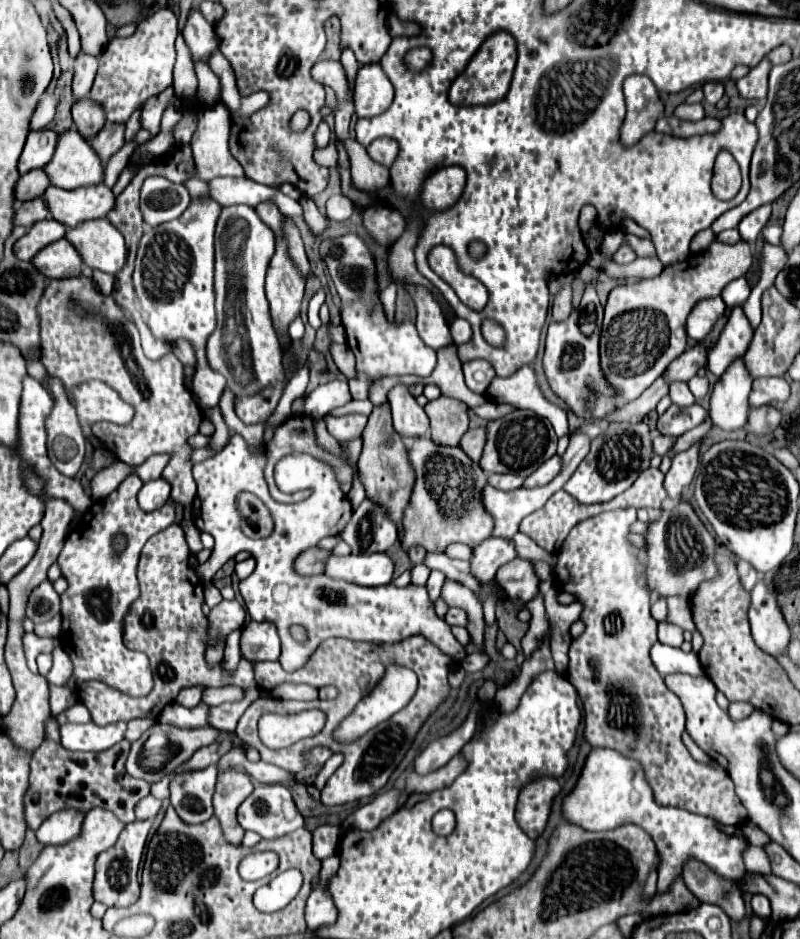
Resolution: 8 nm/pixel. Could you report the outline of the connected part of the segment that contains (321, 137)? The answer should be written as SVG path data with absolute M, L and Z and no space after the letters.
M322 121L322 123L320 123L320 127L316 129L316 149L326 147L326 145L328 145L328 141L330 141L330 135L332 135L330 127Z

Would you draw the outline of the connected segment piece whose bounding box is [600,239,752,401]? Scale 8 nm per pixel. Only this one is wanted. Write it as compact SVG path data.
M742 239L734 245L724 245L714 241L704 253L692 253L686 261L664 267L664 271L658 277L644 279L634 285L614 287L610 291L604 311L604 327L602 327L604 331L602 331L602 349L600 349L602 371L608 383L616 387L626 401L634 401L636 397L640 397L654 383L654 379L658 379L660 373L686 349L686 317L690 315L696 301L720 295L724 285L730 283L732 279L744 277L750 265L752 265L750 243Z

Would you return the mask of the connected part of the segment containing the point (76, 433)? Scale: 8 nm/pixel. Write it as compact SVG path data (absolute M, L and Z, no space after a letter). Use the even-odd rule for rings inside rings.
M50 379L50 389L56 397L52 415L46 421L48 429L48 455L54 467L68 477L74 477L84 463L86 439L80 431L74 407L68 403L64 387L58 379Z

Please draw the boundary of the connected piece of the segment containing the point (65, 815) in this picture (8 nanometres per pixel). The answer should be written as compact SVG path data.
M72 809L56 811L48 819L44 819L44 823L38 827L36 839L42 845L64 845L76 839L76 835L80 835L84 815L86 813L72 811Z

